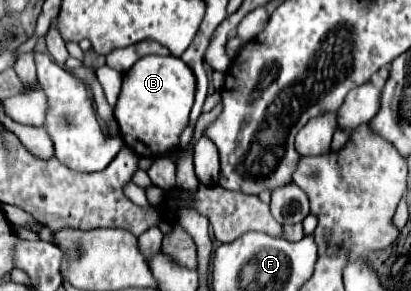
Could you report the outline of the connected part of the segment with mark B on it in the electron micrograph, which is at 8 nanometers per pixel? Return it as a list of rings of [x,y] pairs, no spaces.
[[[142,57],[130,71],[124,73],[120,97],[116,101],[116,121],[124,143],[138,157],[160,157],[178,151],[180,135],[190,123],[190,109],[194,101],[194,75],[178,57]]]

